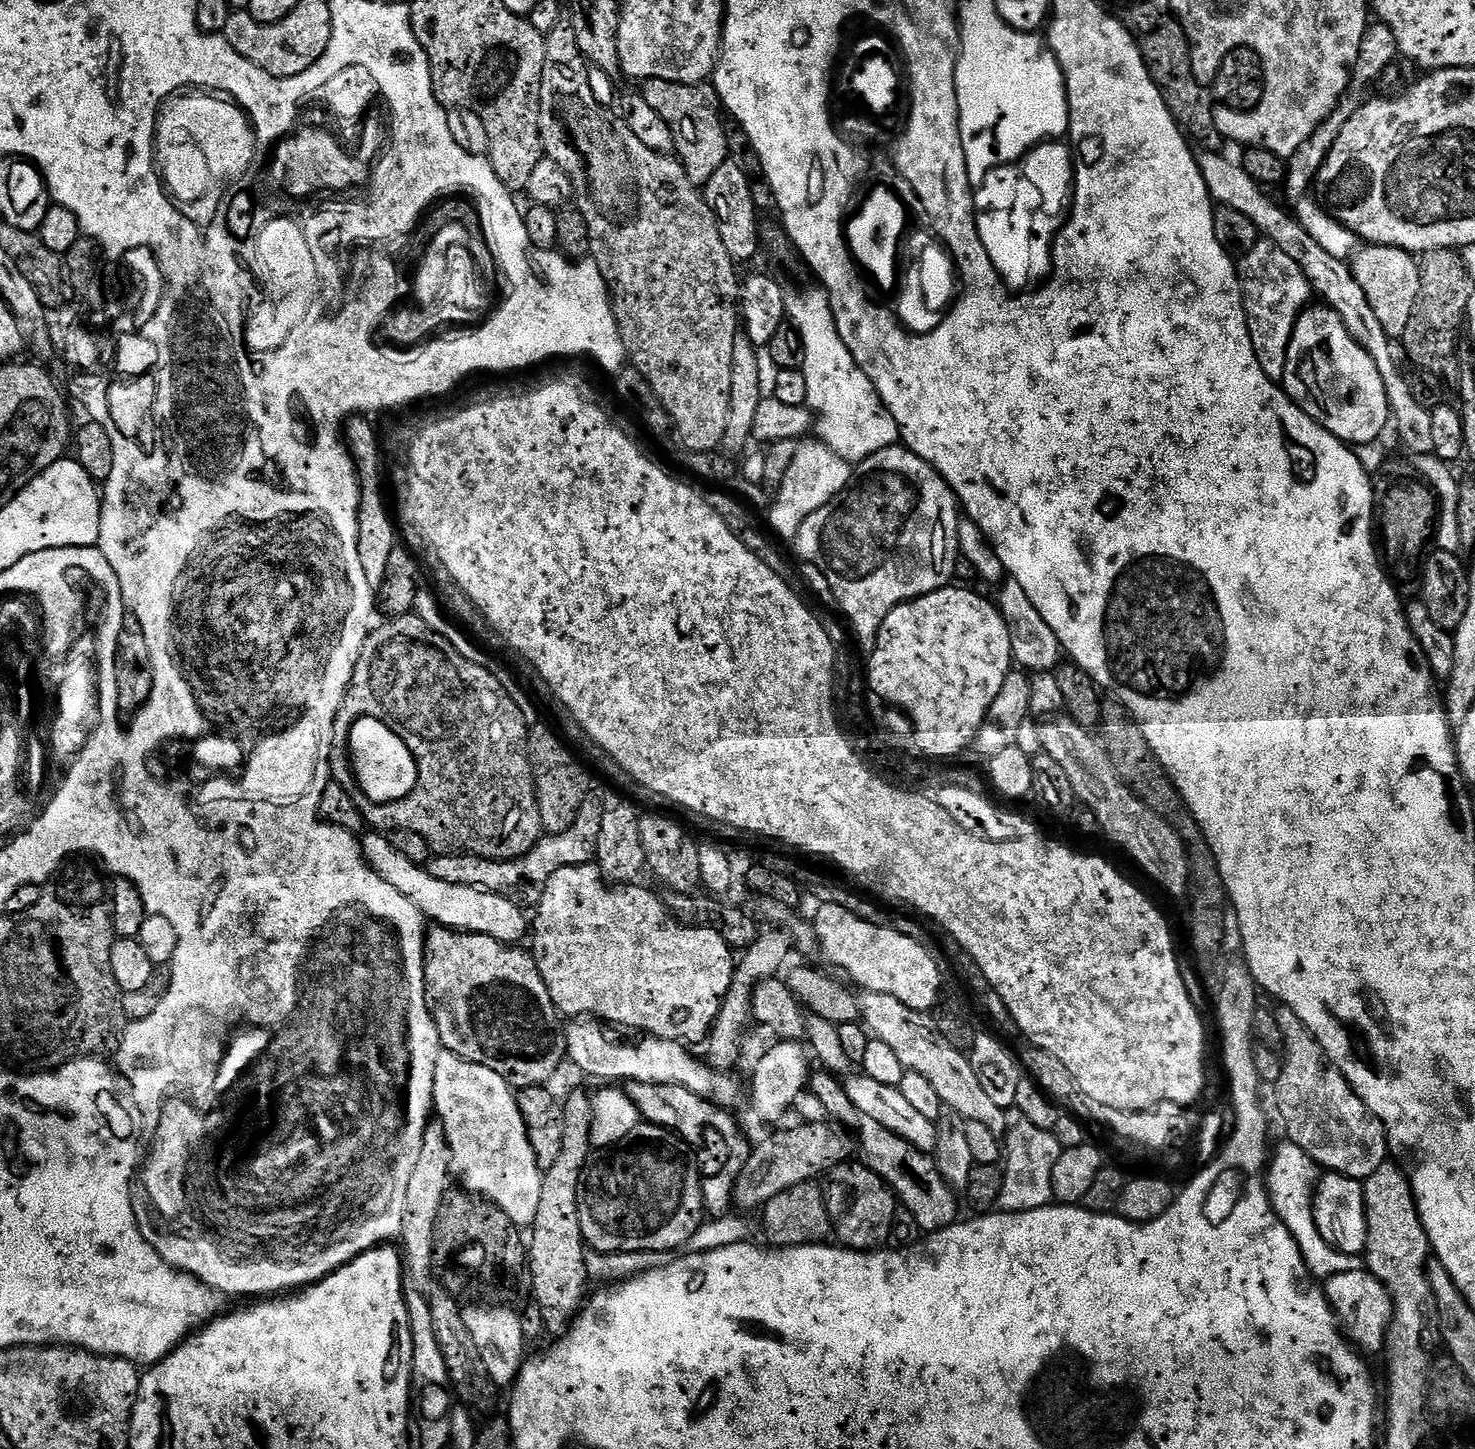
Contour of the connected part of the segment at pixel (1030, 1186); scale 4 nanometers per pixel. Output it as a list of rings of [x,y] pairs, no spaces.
[[[1023,1118],[1017,1119],[1009,1127],[1006,1139],[1002,1144],[1002,1194],[999,1211],[1033,1212],[1039,1208],[1047,1208],[1053,1203],[1052,1179],[1054,1166],[1062,1151],[1055,1131],[1034,1126],[1034,1122]]]

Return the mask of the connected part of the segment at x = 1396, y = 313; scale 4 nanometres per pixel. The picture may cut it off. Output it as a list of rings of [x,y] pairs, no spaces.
[[[1374,244],[1361,247],[1353,255],[1350,267],[1358,286],[1362,286],[1362,291],[1366,294],[1366,302],[1370,302],[1370,310],[1374,310],[1378,322],[1382,322],[1382,330],[1386,330],[1390,338],[1402,338],[1406,334],[1406,326],[1410,326],[1414,298],[1418,298],[1420,289],[1420,265],[1417,257],[1401,248]]]

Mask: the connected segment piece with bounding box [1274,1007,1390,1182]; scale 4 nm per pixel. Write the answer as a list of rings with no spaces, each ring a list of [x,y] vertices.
[[[1281,1007],[1279,1011],[1276,1024],[1284,1035],[1284,1048],[1282,1047],[1284,1065],[1282,1078],[1278,1078],[1274,1092],[1276,1092],[1276,1104],[1280,1107],[1280,1120],[1288,1131],[1287,1139],[1299,1151],[1301,1148],[1313,1165],[1361,1182],[1368,1180],[1370,1174],[1374,1174],[1374,1170],[1385,1164],[1390,1156],[1384,1123],[1368,1109],[1366,1102],[1362,1102],[1362,1098],[1350,1086],[1348,1079],[1332,1065],[1322,1046],[1314,1038],[1314,1034],[1310,1034],[1308,1027],[1289,1008]]]

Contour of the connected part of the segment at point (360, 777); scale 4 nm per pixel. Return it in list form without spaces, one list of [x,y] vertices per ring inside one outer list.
[[[364,716],[354,722],[348,735],[348,750],[354,780],[360,783],[359,791],[366,799],[376,804],[393,804],[414,790],[418,770],[409,741],[401,733],[390,730],[390,726],[378,718]]]

